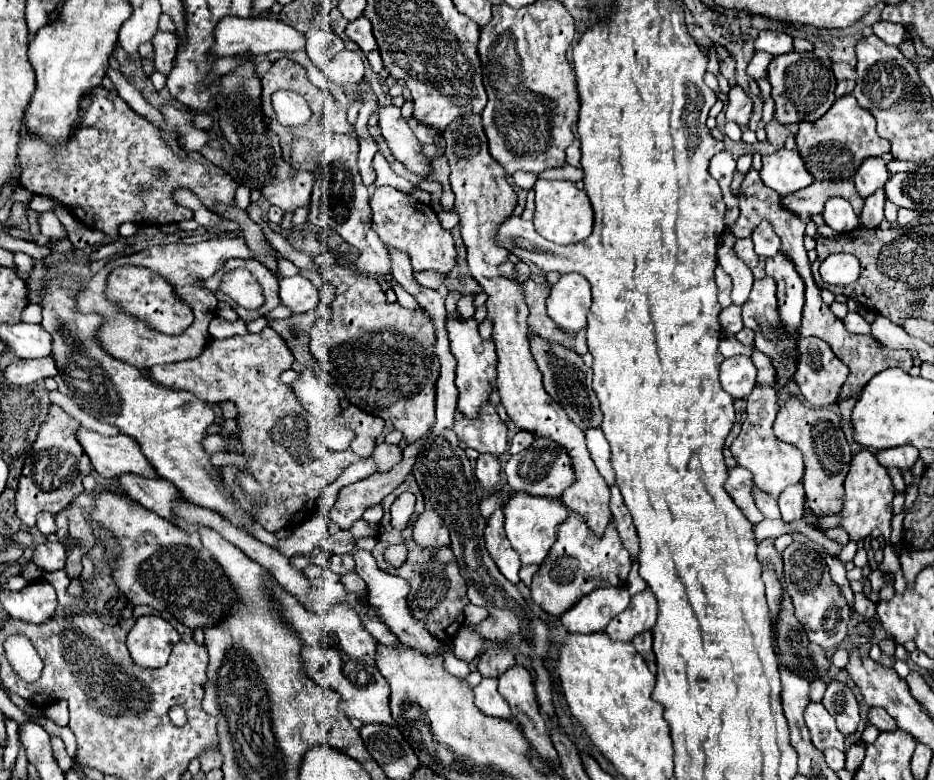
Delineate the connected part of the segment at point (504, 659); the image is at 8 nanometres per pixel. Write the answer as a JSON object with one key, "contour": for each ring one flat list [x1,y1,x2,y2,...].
{"contour":[[488,647,486,653,480,655,478,671,482,677,500,677,514,661,514,653,508,647]]}

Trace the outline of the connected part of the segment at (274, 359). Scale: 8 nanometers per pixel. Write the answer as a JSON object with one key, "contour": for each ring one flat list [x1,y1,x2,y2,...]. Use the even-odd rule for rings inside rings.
{"contour":[[266,327,264,331,260,331,256,335,250,333,244,337,236,335,230,339,210,339,198,357,170,363,170,365,156,365,150,369,150,373,156,381,162,381,164,385,170,385,174,389,190,389,202,401,208,401,208,403,234,401,236,403,236,407,238,407,236,421,240,427,238,437,244,447,242,455,248,457,246,471,256,481,260,481,260,485,264,487,264,493,266,493,266,505,256,515,256,521,262,523,262,527,272,533,276,533,278,529,284,529,284,527,290,527,290,529,298,527,306,519,310,519,314,509,300,509,300,489,306,487,310,491,322,493,322,489,328,483,332,483,332,479,326,479,326,469,330,467,330,463,336,461,336,471,348,467,348,463,350,463,346,453,334,453,334,451,326,449,326,445,320,441,320,429,318,429,314,417,310,417,310,413,306,413,306,409,302,409,302,405,300,405,298,397,292,393,292,389,280,381,280,375,286,369,290,369,292,363,294,363,294,355,290,353,286,341,272,327]]}

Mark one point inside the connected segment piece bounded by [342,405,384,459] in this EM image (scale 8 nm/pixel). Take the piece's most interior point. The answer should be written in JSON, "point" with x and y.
{"point":[368,427]}

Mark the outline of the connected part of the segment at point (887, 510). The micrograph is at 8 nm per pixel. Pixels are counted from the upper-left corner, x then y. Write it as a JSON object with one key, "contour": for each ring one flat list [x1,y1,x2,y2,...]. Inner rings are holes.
{"contour":[[860,449,852,461,850,461,850,471,846,475,844,481,846,487,846,497,844,497,844,507,842,507,842,529,846,529,846,533,850,535,852,541,862,541,864,537,868,537,872,531,880,531,882,537,888,541,890,537,890,519,892,519,892,497,894,497,894,487,892,487,892,479,886,471,886,467,882,467,874,453,870,449]]}

